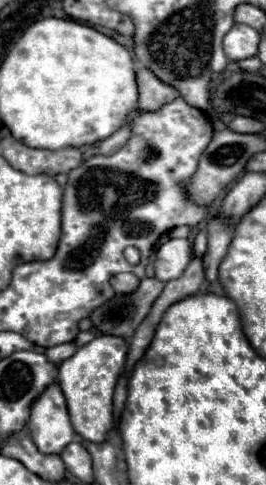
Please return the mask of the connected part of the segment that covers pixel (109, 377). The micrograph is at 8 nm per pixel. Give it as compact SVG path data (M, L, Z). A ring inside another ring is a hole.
M99 336L81 346L71 358L59 364L59 388L67 400L67 410L75 432L87 442L105 442L113 426L113 390L123 370L127 342L117 336Z

